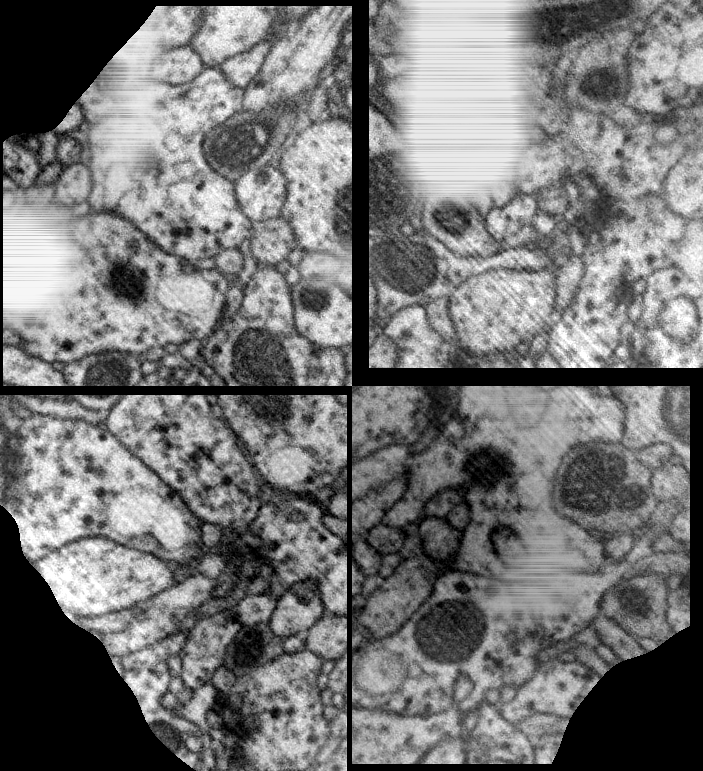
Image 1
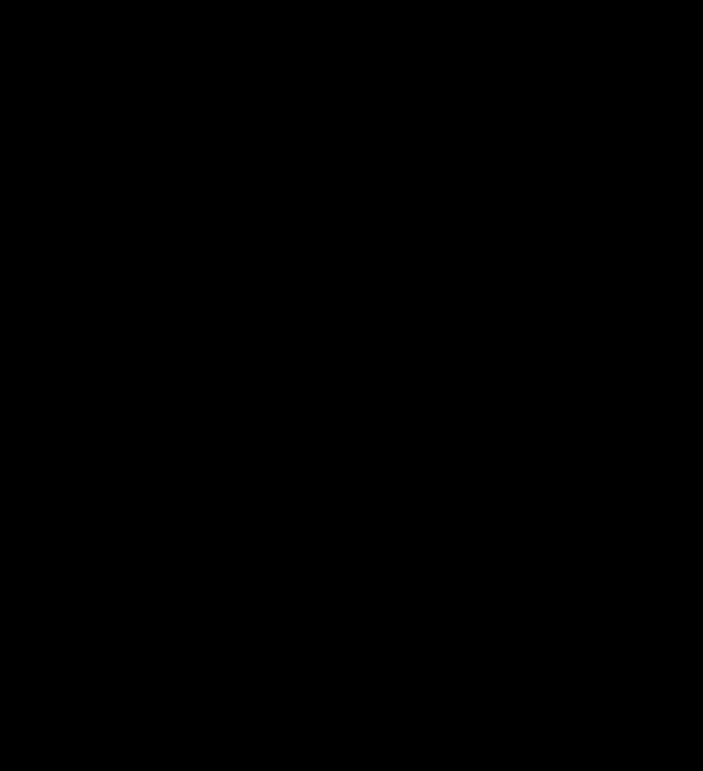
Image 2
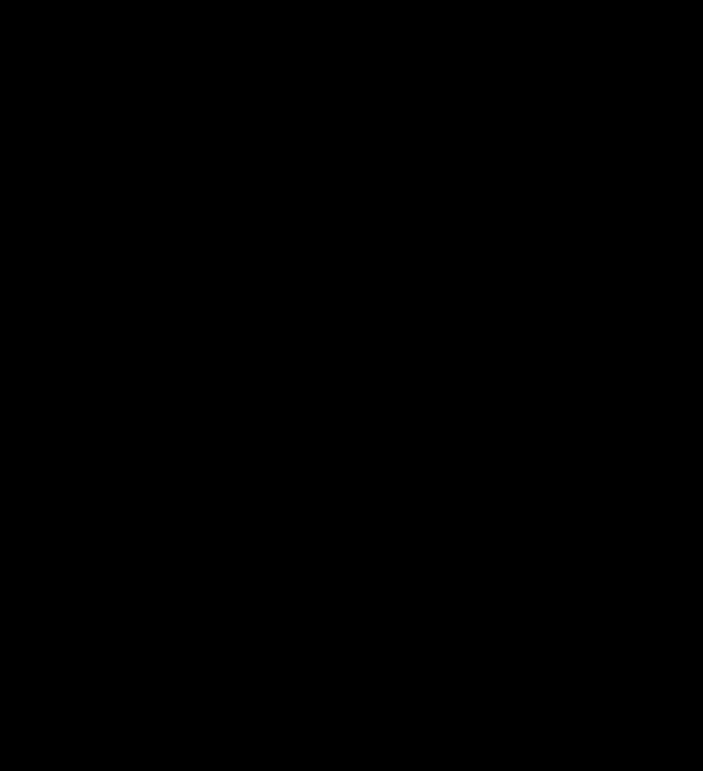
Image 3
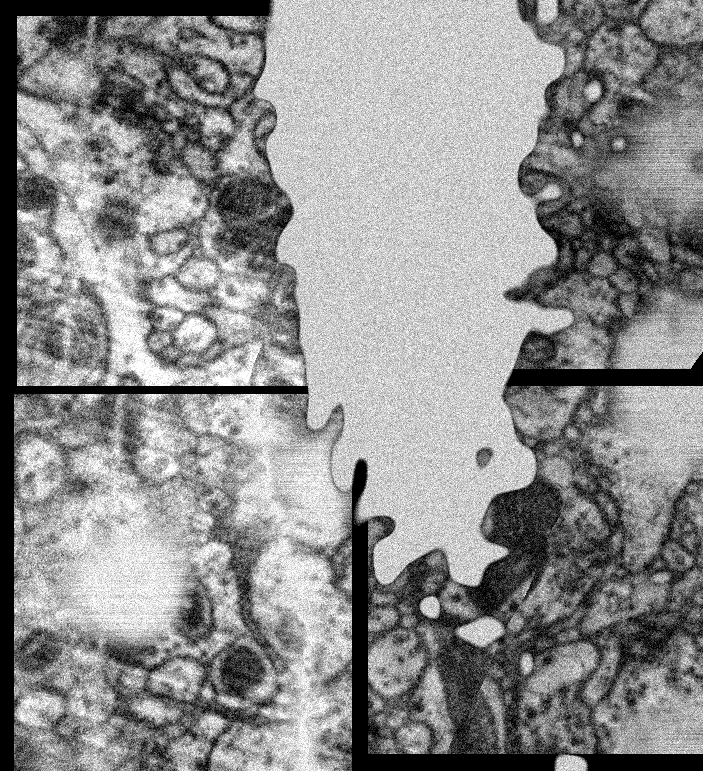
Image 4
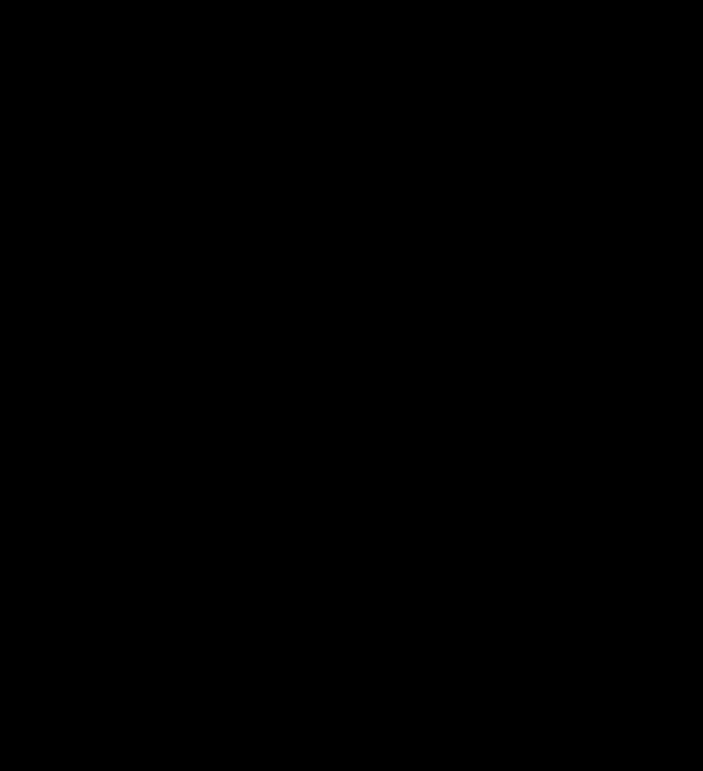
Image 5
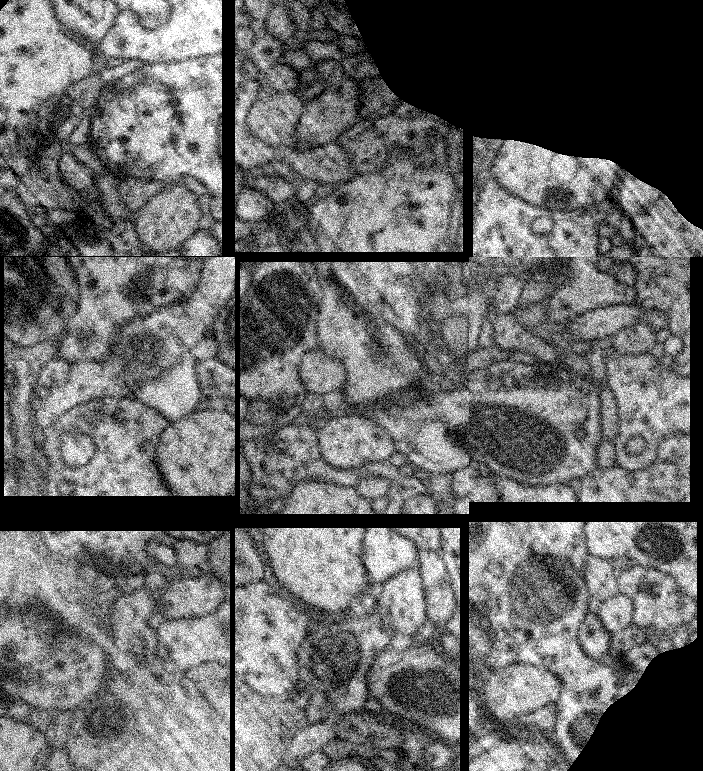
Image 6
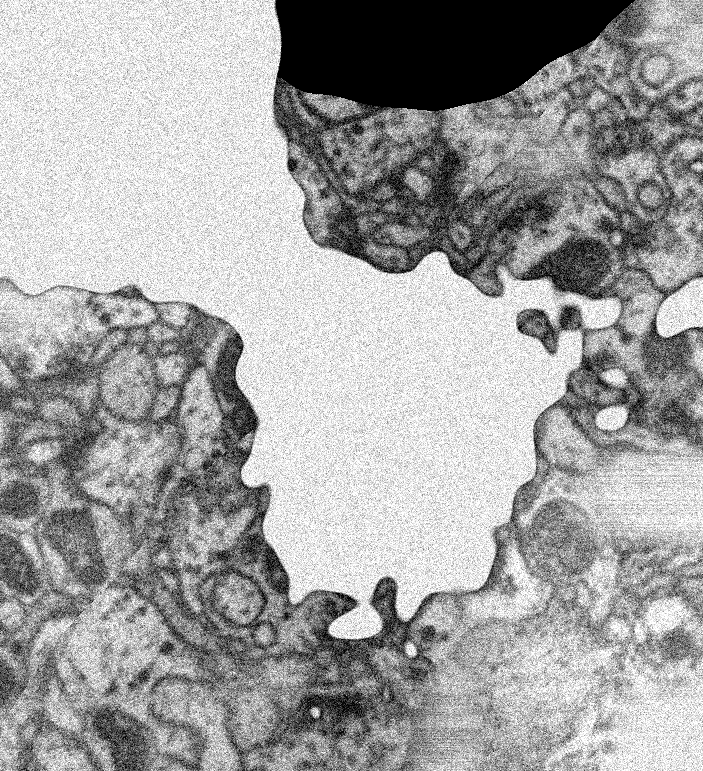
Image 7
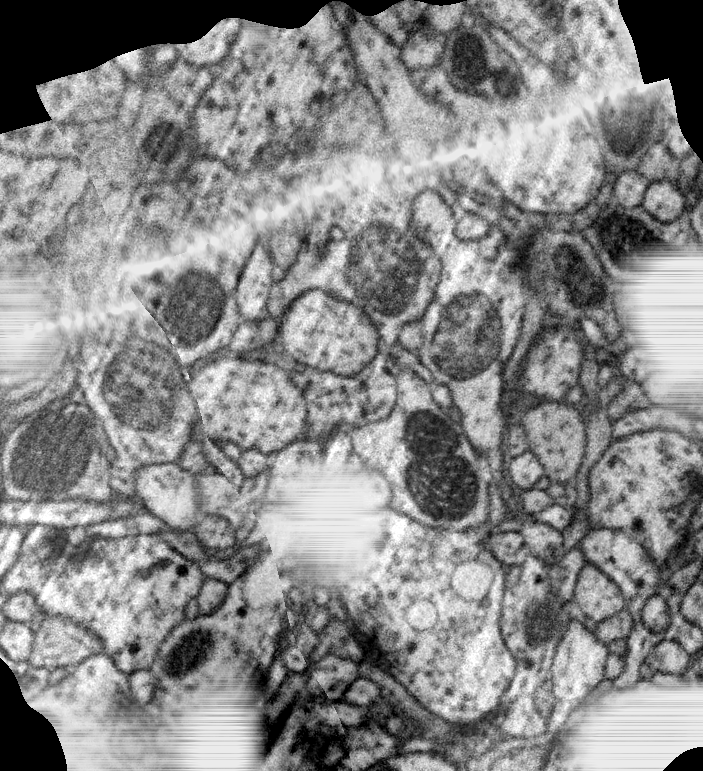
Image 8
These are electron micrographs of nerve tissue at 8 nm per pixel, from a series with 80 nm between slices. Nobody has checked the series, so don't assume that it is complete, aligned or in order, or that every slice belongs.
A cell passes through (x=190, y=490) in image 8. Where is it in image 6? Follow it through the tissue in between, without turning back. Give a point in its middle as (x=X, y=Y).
(x=404, y=602)

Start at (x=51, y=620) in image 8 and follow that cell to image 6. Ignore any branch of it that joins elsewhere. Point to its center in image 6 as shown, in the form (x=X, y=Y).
(x=601, y=581)

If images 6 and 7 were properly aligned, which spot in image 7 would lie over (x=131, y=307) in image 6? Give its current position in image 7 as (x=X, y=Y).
(x=160, y=487)

